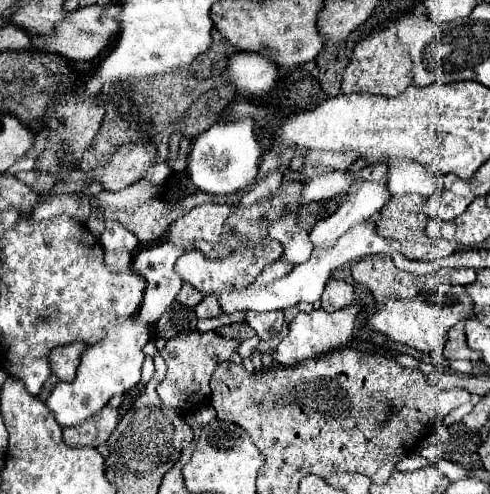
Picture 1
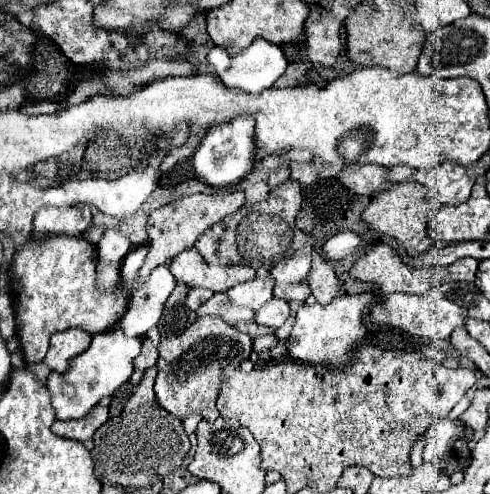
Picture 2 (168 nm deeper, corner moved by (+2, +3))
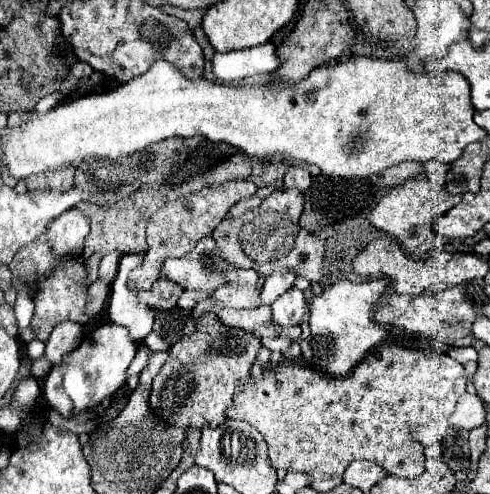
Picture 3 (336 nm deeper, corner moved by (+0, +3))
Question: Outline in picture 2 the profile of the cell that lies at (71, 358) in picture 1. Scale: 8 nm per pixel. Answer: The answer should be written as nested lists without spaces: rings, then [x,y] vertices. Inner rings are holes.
[[[64,330],[50,338],[50,348],[44,358],[44,364],[48,364],[54,372],[66,372],[70,366],[70,360],[76,358],[90,346],[92,336],[84,330]]]

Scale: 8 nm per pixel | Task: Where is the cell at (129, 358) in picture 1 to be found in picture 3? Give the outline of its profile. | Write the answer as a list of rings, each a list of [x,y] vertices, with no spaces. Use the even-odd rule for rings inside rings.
[[[104,322],[90,336],[86,336],[76,350],[68,352],[58,366],[52,366],[44,382],[44,396],[64,418],[72,418],[112,396],[126,382],[126,370],[134,356],[136,342],[132,342],[128,330],[124,330],[124,326],[116,326],[114,322]]]

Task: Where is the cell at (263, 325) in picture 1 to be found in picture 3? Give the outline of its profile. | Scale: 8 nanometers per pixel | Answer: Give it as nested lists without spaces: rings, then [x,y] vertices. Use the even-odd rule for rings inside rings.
[[[290,288],[282,296],[278,296],[272,302],[272,320],[280,326],[294,326],[304,320],[304,314],[308,312],[308,302],[302,290]]]

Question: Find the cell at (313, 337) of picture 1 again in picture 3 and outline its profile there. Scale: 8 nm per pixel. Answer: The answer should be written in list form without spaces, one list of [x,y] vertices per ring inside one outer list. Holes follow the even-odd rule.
[[[376,278],[358,284],[350,280],[340,280],[312,298],[308,320],[312,334],[308,340],[300,342],[302,356],[310,368],[318,372],[322,370],[330,376],[346,376],[356,368],[356,364],[366,356],[366,352],[386,340],[388,330],[380,326],[372,314],[388,286],[390,280],[386,278]]]

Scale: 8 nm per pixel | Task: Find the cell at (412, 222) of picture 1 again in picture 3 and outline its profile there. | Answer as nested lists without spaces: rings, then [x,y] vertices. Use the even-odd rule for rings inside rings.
[[[410,178],[382,196],[382,200],[370,212],[370,222],[378,230],[392,234],[412,256],[420,258],[434,246],[436,238],[434,220],[452,206],[456,206],[460,200],[462,200],[460,194],[448,194],[442,186],[438,186],[428,178]]]

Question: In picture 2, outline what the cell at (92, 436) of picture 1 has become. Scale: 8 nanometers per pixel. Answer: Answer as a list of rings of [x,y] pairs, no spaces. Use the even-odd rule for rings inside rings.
[[[94,406],[84,418],[80,420],[68,420],[68,422],[62,422],[62,420],[56,420],[52,424],[52,432],[60,438],[70,438],[70,440],[78,440],[78,442],[84,442],[84,440],[90,440],[94,436],[94,432],[108,420],[108,408],[104,406]]]

